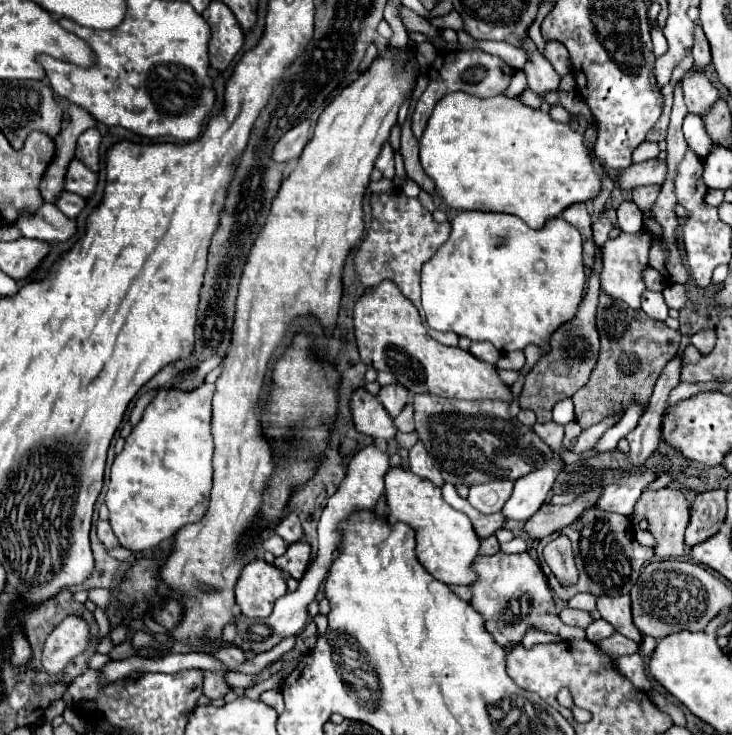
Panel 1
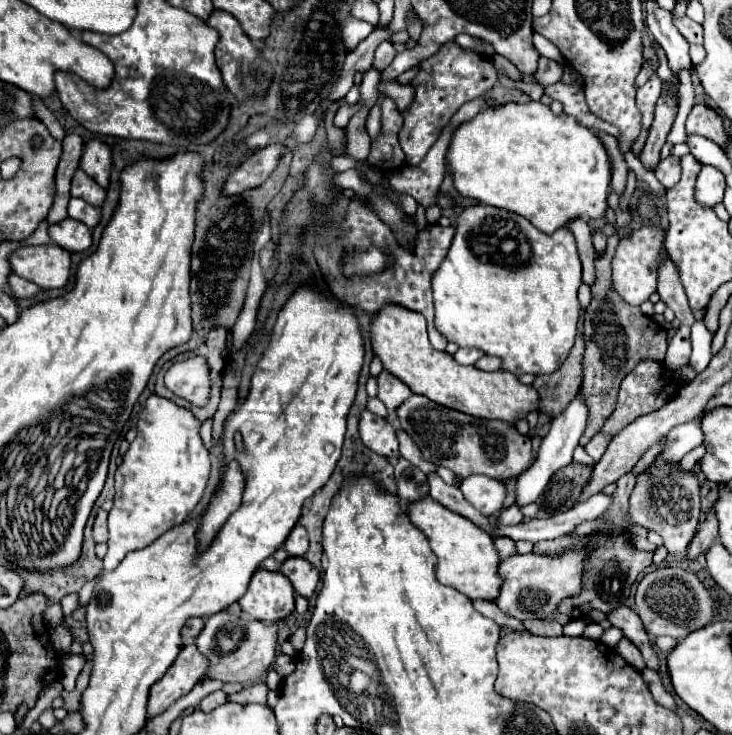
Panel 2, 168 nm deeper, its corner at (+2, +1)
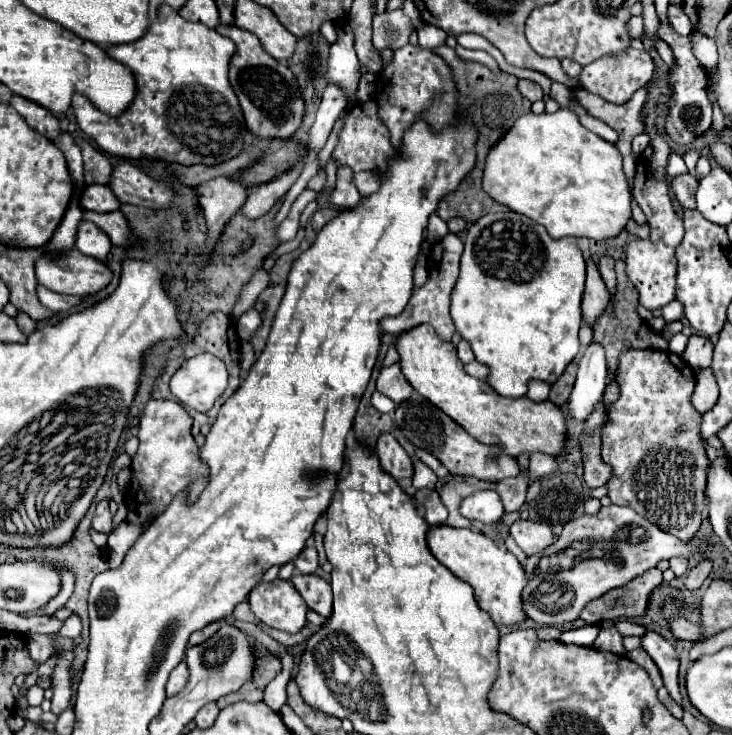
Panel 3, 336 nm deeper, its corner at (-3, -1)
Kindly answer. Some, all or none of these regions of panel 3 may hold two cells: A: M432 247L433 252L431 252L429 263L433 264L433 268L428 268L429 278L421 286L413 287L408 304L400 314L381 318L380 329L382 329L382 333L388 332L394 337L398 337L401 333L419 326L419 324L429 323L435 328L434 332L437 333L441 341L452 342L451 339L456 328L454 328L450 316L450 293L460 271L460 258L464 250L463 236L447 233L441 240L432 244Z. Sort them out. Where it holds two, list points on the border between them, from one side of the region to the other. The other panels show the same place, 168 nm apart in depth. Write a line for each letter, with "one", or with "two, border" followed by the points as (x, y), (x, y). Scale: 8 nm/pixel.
A: one

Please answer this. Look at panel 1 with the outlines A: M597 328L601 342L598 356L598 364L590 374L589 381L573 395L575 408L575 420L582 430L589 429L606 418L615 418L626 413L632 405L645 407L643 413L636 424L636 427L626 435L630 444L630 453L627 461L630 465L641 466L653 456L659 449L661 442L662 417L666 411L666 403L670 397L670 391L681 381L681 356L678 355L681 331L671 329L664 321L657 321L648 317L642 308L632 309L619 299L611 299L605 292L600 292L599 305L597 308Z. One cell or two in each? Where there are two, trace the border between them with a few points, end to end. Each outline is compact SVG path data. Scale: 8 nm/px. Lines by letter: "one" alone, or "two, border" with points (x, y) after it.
A: two, border (677, 355), (663, 367), (655, 380), (646, 408)

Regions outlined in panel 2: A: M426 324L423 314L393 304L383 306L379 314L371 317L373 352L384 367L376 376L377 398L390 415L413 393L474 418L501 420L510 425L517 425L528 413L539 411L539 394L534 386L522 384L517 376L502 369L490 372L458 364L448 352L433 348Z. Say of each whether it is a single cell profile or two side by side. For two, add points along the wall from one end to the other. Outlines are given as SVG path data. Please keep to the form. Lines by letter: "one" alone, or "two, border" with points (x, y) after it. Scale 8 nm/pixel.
A: two, border (383, 370), (386, 369), (393, 373), (413, 392)

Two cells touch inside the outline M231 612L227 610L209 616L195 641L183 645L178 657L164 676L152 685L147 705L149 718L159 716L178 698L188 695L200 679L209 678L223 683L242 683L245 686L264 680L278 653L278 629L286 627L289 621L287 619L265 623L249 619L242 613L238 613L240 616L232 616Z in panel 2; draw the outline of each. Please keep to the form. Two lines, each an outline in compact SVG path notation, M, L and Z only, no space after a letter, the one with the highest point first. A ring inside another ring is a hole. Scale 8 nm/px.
M232 611L217 612L205 621L202 632L194 643L200 654L207 657L208 668L203 679L209 678L223 683L252 685L264 680L278 653L277 632L280 627L286 627L287 620L265 623L249 619L242 613L232 616Z
M195 643L184 644L164 676L152 685L147 705L149 718L159 716L178 698L188 695L207 668L207 657L200 654Z

